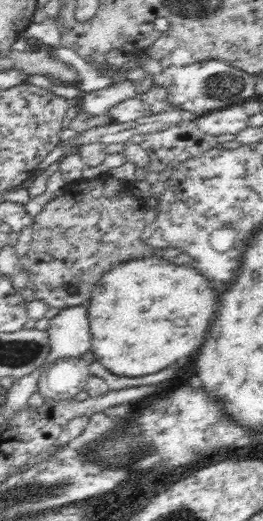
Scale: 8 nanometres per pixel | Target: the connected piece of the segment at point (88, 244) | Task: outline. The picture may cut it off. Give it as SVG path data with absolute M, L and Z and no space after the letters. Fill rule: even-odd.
M103 173L95 179L82 177L80 180L64 183L59 194L43 205L39 214L33 217L33 234L30 235L32 242L29 250L18 261L19 267L30 271L28 287L34 291L36 299L44 301L49 308L59 310L77 306L86 307L102 275L106 275L120 262L142 257L142 255L158 255L158 257L164 255L164 259L178 263L176 249L156 249L142 241L142 231L153 220L155 204L148 198L138 197L134 193L134 182L122 181L111 173ZM72 284L77 284L80 288L76 296L68 294L67 289Z

